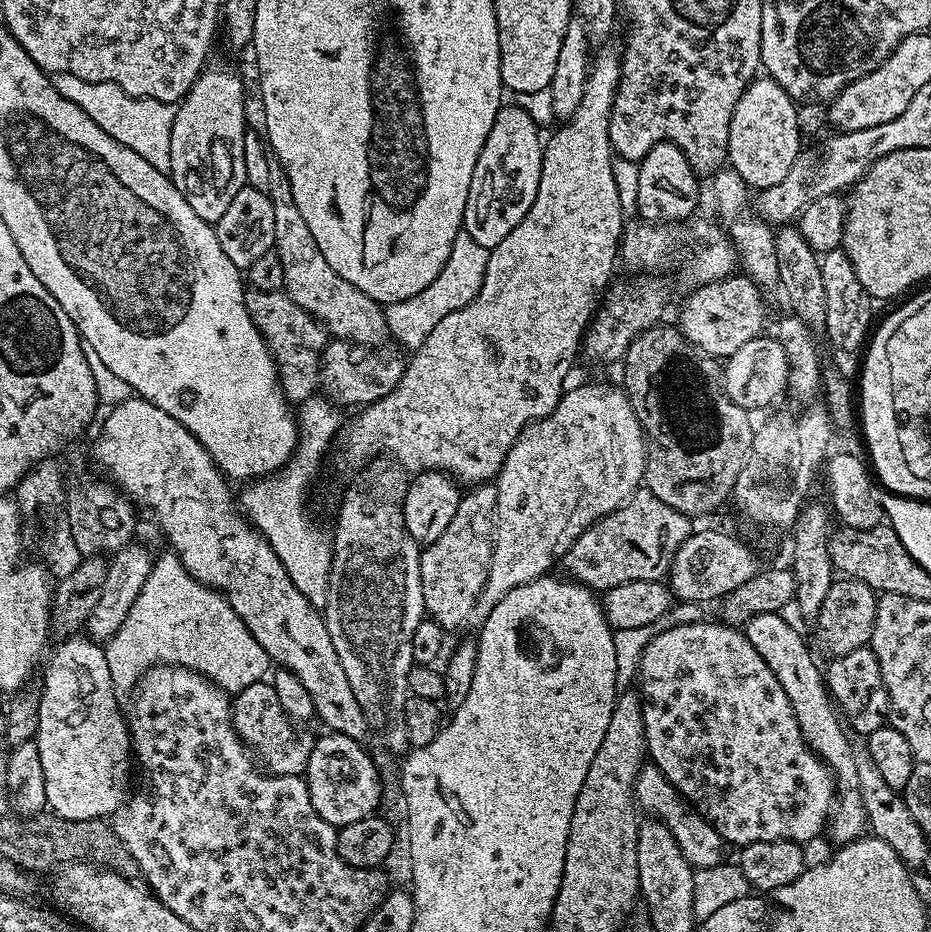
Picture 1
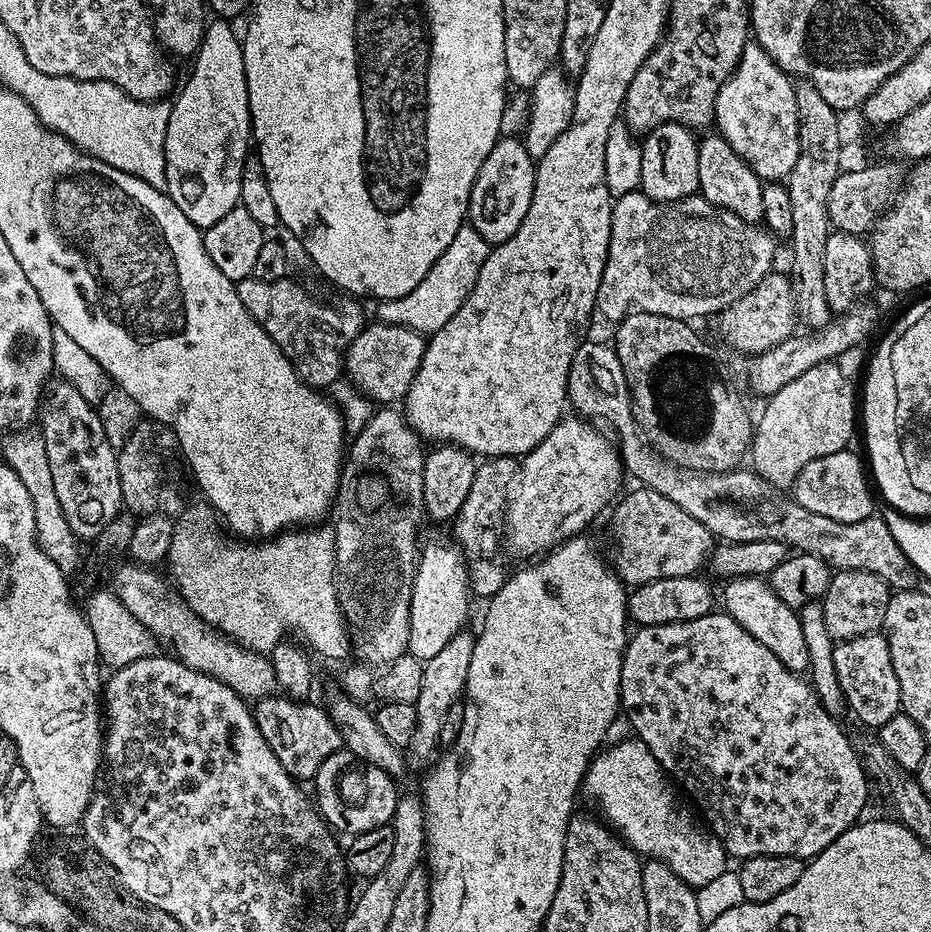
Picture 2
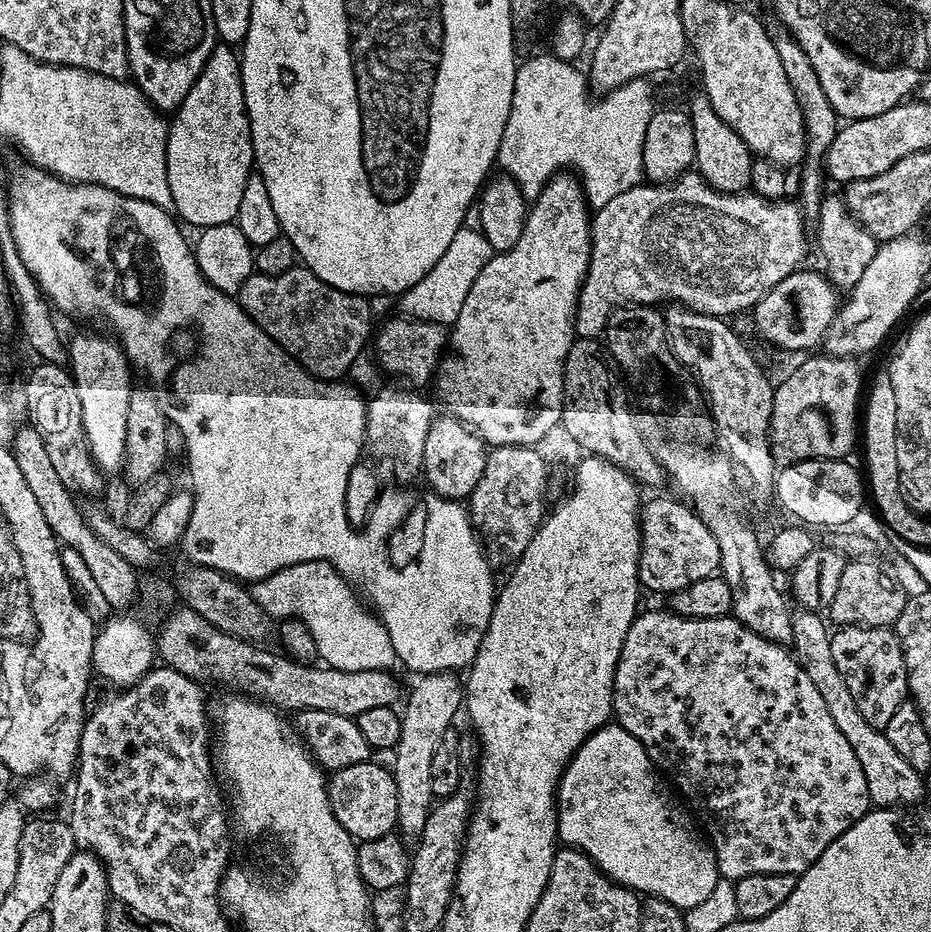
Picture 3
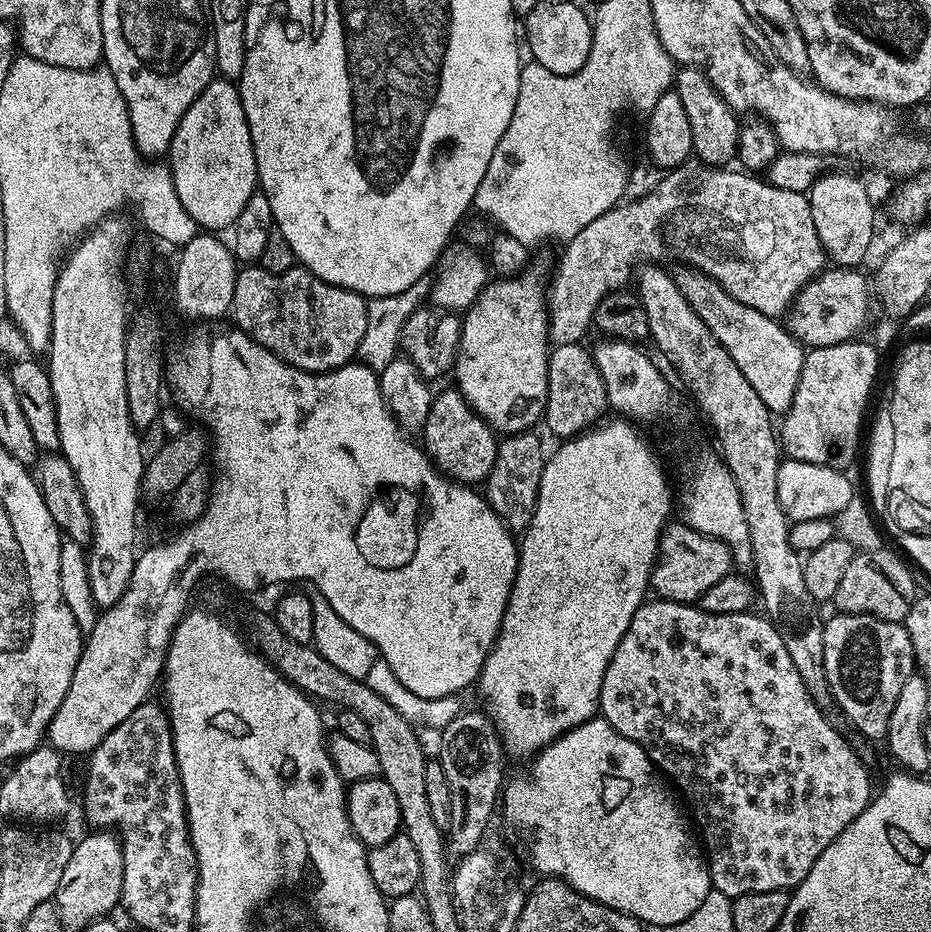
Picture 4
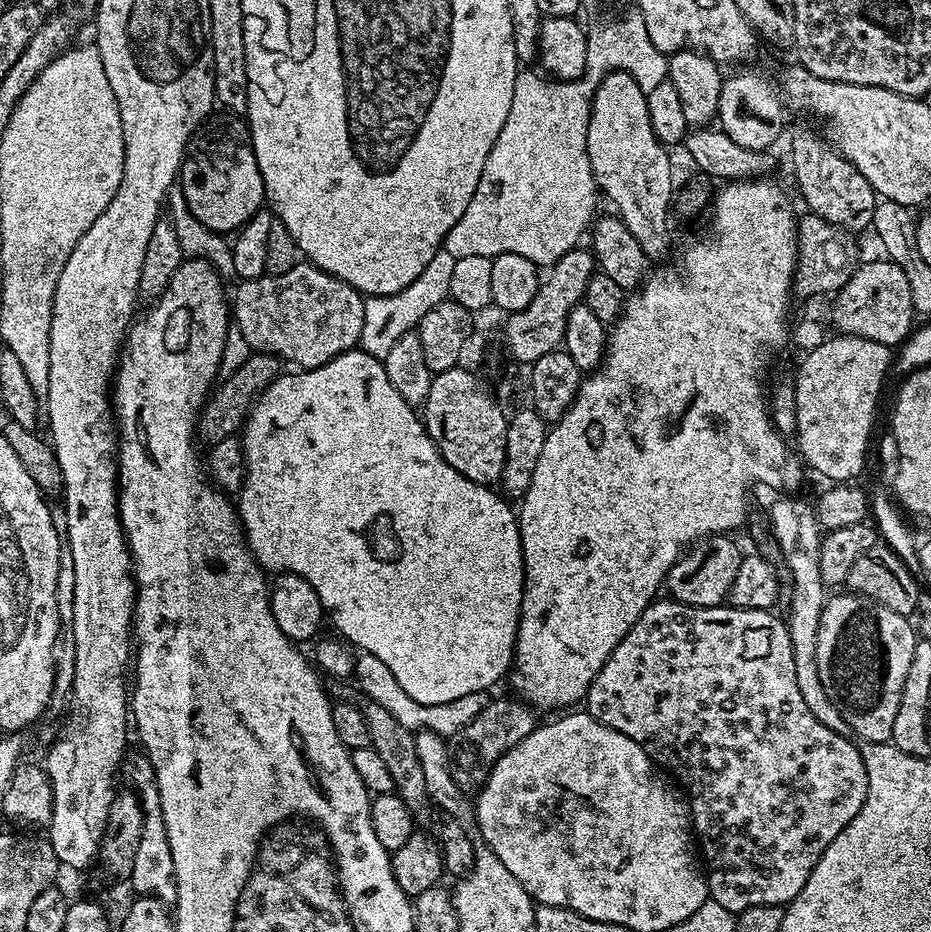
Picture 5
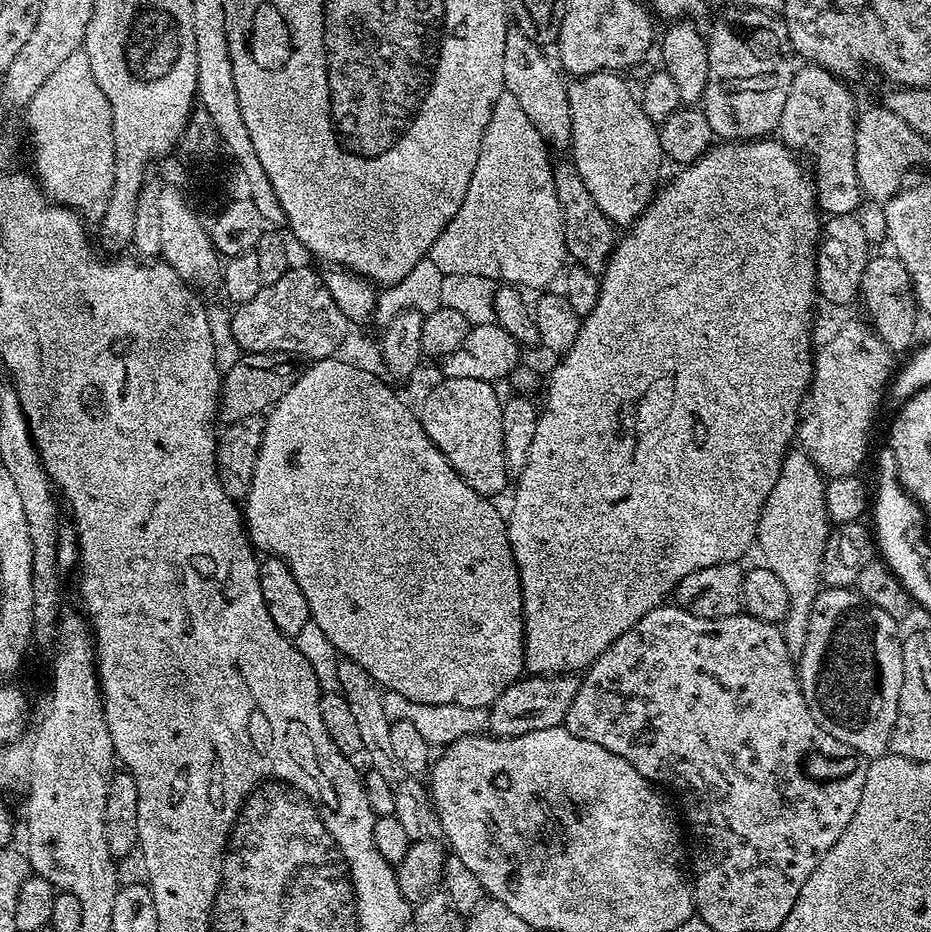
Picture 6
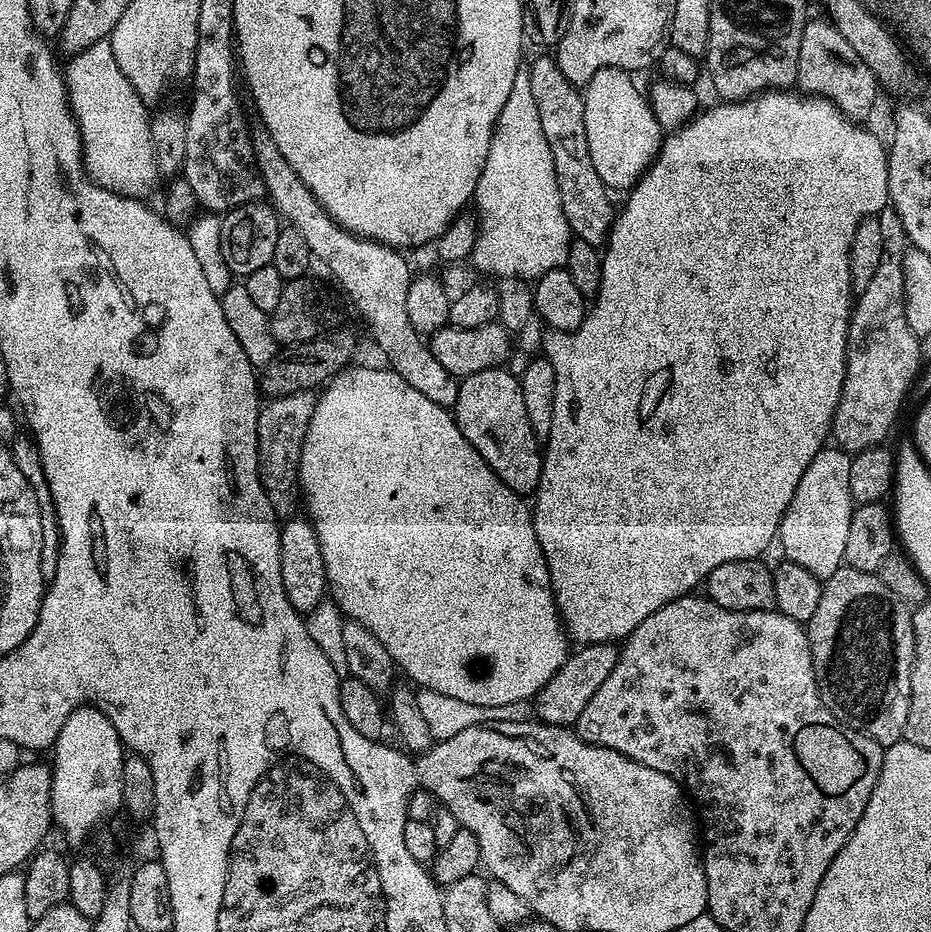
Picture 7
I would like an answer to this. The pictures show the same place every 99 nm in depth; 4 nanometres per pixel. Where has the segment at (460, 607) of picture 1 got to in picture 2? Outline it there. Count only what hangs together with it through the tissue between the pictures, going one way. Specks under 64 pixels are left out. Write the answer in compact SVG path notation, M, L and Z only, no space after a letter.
M490 456L477 463L470 494L466 494L466 502L462 502L451 525L452 532L456 535L455 543L466 557L468 583L473 597L490 598L498 594L506 579L504 564L500 561L500 548L502 552L501 540L505 535L504 509L508 506L508 490L516 479L517 471L517 461L511 456Z

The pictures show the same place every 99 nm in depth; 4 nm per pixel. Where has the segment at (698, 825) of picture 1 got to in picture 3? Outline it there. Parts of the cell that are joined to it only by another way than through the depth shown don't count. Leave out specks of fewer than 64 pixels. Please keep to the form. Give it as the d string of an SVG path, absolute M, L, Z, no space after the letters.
M615 722L605 724L593 736L586 738L560 776L560 787L556 789L558 840L561 845L585 852L615 884L687 910L704 901L722 877L716 865L716 856L701 829L691 815L688 817L684 813L685 805L677 799L673 789L660 779L661 773L646 754L642 742Z

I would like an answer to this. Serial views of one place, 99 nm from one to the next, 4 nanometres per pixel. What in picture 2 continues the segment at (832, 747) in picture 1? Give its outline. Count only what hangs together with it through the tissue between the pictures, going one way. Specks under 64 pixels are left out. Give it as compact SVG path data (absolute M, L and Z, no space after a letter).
M737 576L736 579L727 581L723 585L724 596L722 592L723 611L750 634L750 638L758 638L782 666L786 666L797 674L808 672L808 651L806 650L806 638L802 634L802 622L800 613L795 608L786 606L782 598L772 588L767 579L758 576Z

